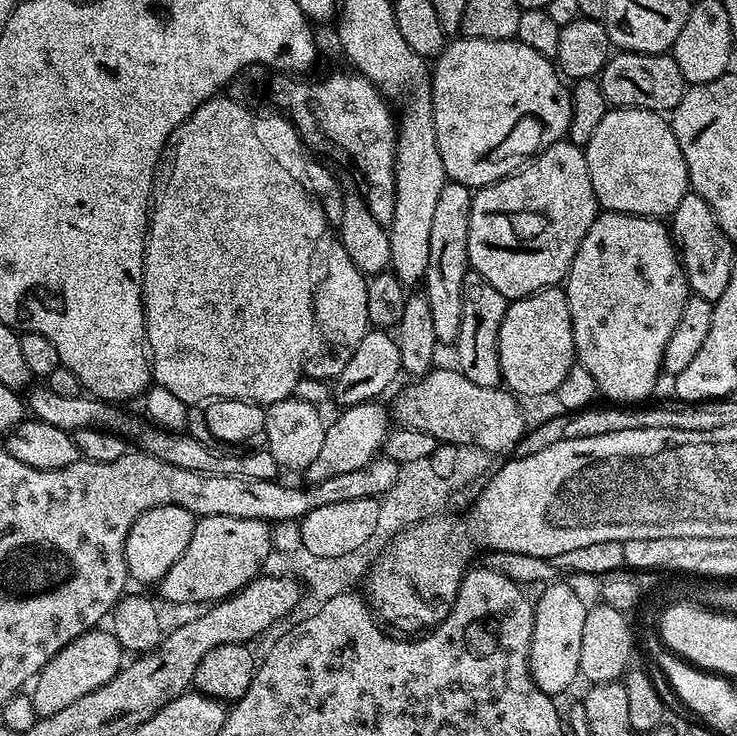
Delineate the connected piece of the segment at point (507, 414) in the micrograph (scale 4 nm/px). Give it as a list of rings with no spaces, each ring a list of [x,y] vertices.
[[[435,367],[397,396],[392,414],[401,427],[428,433],[439,443],[473,445],[485,452],[502,454],[507,448],[515,449],[526,431],[521,401],[512,398],[508,404],[507,398],[499,387],[475,385],[458,369]]]

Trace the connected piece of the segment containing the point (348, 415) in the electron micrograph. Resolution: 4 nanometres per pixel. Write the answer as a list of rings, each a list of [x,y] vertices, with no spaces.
[[[380,402],[353,404],[341,412],[344,413],[333,424],[331,422],[325,427],[322,447],[314,462],[304,471],[307,483],[320,483],[334,475],[349,473],[350,470],[366,466],[383,449],[384,441],[390,435],[390,412],[387,407],[384,409]]]

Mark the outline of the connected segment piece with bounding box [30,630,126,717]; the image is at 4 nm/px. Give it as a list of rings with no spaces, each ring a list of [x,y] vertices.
[[[100,631],[84,632],[64,648],[59,648],[54,658],[45,662],[35,677],[36,689],[31,689],[30,692],[37,717],[58,714],[58,710],[70,706],[70,702],[78,702],[78,698],[106,686],[110,678],[120,673],[126,660],[124,647],[118,642],[118,638],[114,638],[112,631]]]

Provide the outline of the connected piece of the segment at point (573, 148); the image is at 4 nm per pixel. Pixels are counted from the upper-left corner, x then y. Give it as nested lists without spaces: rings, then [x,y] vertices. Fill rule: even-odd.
[[[567,139],[559,140],[533,156],[512,175],[488,184],[473,195],[468,235],[471,271],[486,278],[486,282],[490,282],[490,286],[510,302],[543,288],[555,288],[567,277],[574,254],[578,254],[578,246],[582,246],[582,238],[586,238],[586,230],[590,230],[597,215],[596,195],[594,186],[590,186],[590,170],[586,166],[583,147]]]

